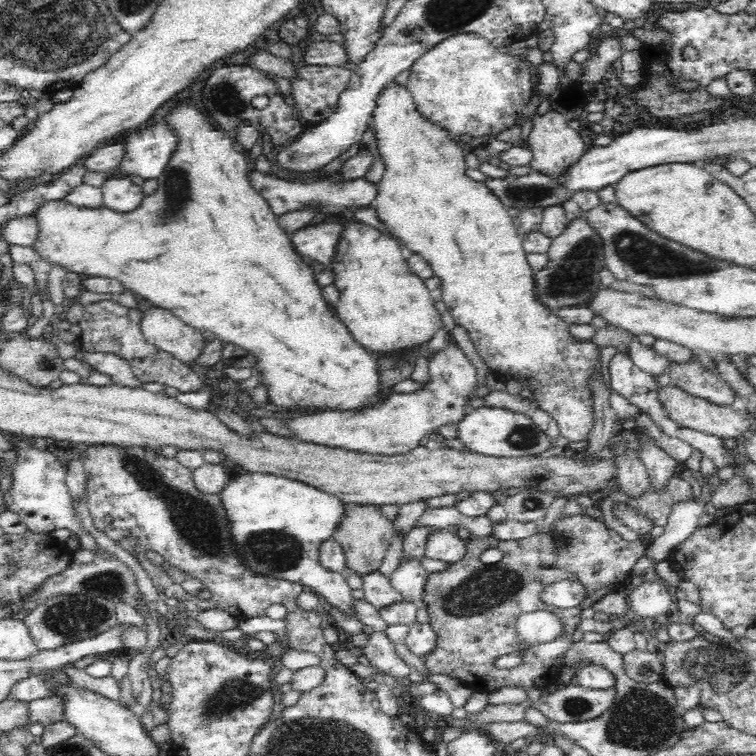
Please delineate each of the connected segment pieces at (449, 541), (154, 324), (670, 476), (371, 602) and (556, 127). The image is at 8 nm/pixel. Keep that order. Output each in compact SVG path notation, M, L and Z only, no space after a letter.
M441 529L436 536L430 536L423 556L428 560L442 560L452 565L458 564L466 556L467 550L466 544L456 534Z
M143 304L140 311L138 327L146 343L192 366L206 344L202 334L165 308Z
M640 436L639 440L642 442L642 452L638 456L645 464L651 488L654 492L664 492L664 488L668 488L675 478L675 468L679 463L647 438Z
M379 571L370 576L362 576L362 580L363 601L380 615L384 610L403 601L402 597L390 586L389 577L382 575Z
M549 109L542 114L536 113L532 117L532 128L527 139L531 159L529 165L532 169L544 173L557 173L572 161L575 161L588 147L584 137L576 129L568 126L568 120L562 112Z

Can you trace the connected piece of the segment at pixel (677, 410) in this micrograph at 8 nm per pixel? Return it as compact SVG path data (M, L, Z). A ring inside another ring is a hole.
M672 384L660 388L658 396L664 408L670 413L670 417L686 428L725 439L736 438L736 436L742 435L751 426L750 419L733 405L716 404L714 401L692 396Z

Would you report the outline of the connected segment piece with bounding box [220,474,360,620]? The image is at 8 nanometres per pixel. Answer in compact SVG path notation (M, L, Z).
M240 474L226 484L226 488L220 496L224 501L224 507L230 513L232 533L236 537L238 549L246 555L246 561L250 567L254 567L260 573L302 583L314 593L320 592L344 620L358 620L360 613L358 613L356 603L350 595L352 589L344 581L341 574L326 572L319 563L319 552L322 544L333 538L334 532L346 518L346 510L349 505L310 485L271 475Z

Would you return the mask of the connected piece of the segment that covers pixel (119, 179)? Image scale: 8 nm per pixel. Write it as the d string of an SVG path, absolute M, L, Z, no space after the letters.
M109 175L100 187L103 205L118 212L128 212L142 202L142 188L127 175Z

